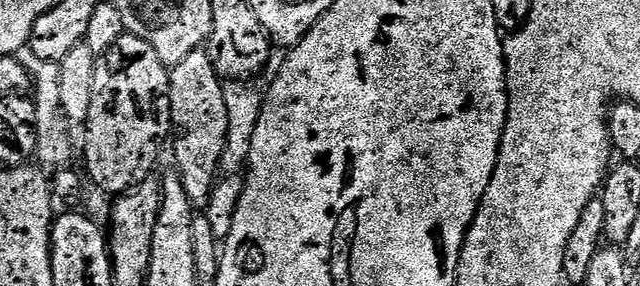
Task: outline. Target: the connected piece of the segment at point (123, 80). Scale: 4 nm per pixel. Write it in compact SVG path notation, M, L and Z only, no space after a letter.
M126 32L105 54L100 55L95 68L95 92L91 92L91 112L83 123L85 134L85 170L89 178L105 194L120 196L147 181L157 166L161 149L174 129L169 99L170 67L155 56L155 48L147 40Z

